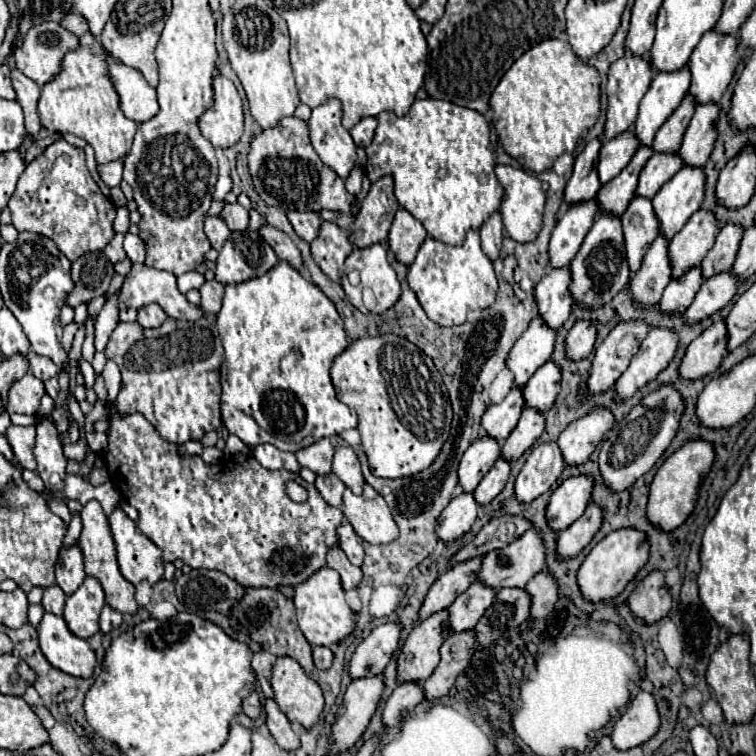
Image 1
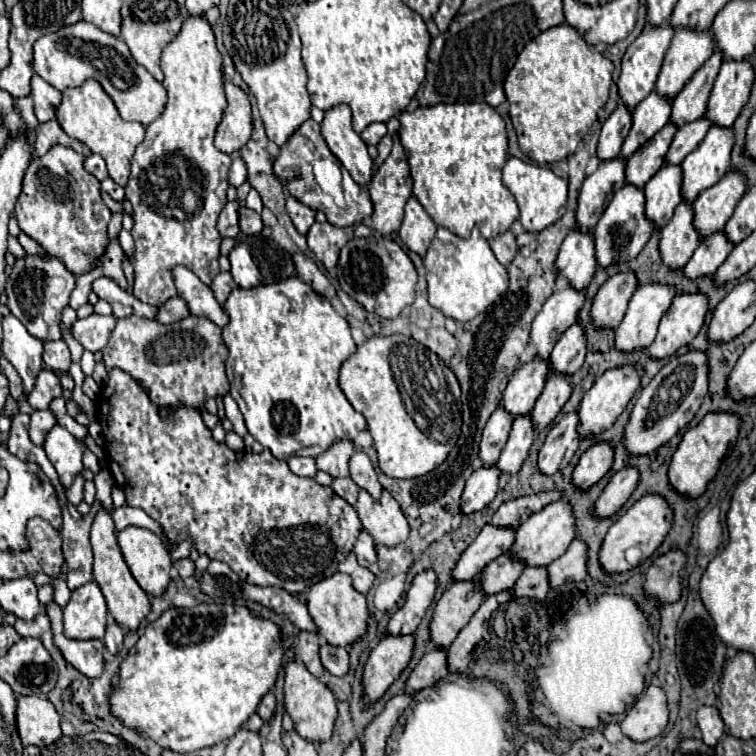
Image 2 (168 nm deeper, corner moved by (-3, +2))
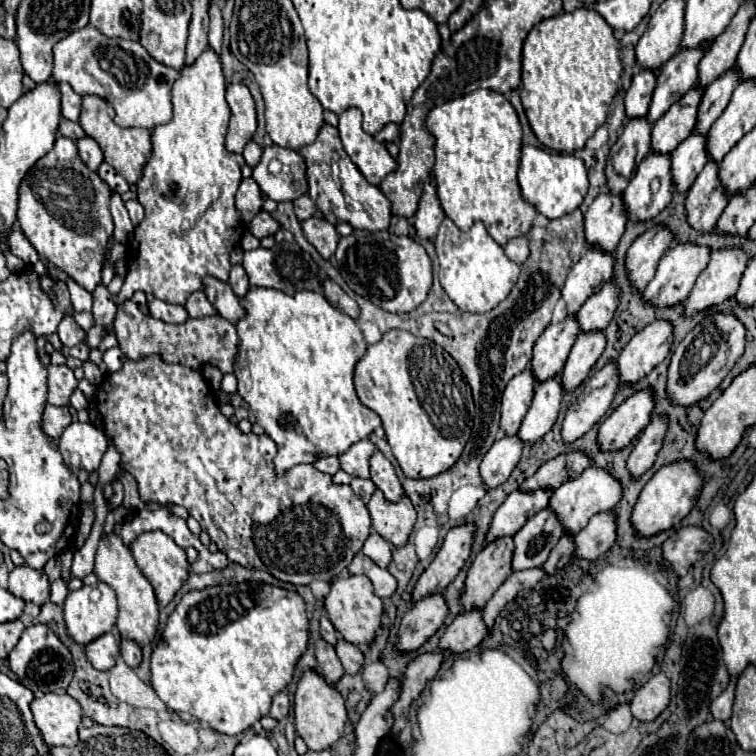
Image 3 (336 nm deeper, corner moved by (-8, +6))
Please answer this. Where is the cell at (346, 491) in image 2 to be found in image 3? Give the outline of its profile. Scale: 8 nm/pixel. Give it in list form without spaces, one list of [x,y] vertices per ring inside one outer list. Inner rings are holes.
[[[353,478],[351,488],[353,488],[353,492],[355,492],[365,504],[371,500],[373,492],[377,490],[377,486],[373,484],[373,480],[363,480],[363,478]]]

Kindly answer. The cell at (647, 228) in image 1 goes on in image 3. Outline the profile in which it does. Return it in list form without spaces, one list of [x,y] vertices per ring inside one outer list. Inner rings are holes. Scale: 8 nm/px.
[[[693,132],[671,154],[671,174],[675,188],[685,192],[697,178],[699,170],[703,170],[707,160],[707,136],[697,136],[697,132]]]

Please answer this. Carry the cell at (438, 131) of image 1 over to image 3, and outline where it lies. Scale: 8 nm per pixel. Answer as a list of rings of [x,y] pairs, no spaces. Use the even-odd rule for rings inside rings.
[[[477,90],[435,106],[425,126],[435,136],[437,160],[433,174],[445,214],[461,230],[469,230],[473,222],[481,220],[501,246],[511,238],[525,236],[537,210],[521,196],[521,186],[517,184],[523,132],[511,102],[499,92]]]

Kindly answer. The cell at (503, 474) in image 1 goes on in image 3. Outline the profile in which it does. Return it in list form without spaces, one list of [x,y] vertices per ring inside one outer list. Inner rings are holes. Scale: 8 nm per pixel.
[[[553,376],[545,382],[539,382],[535,388],[533,404],[519,428],[519,438],[527,444],[533,444],[541,436],[545,436],[557,420],[565,398],[565,388],[561,384],[561,376]]]

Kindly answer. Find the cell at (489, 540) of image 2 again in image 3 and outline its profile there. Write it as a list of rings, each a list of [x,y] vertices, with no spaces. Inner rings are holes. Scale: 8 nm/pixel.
[[[537,488],[537,492],[523,492],[523,490],[511,492],[493,516],[487,542],[499,536],[515,536],[529,516],[537,514],[541,508],[549,504],[551,494],[553,494],[551,488]]]

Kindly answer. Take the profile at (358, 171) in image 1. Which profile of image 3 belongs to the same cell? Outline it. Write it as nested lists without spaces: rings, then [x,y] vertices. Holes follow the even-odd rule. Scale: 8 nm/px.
[[[309,218],[301,222],[305,238],[317,248],[317,252],[323,258],[331,258],[337,250],[337,242],[339,242],[339,234],[335,230],[335,226],[331,222],[327,222],[325,218]]]

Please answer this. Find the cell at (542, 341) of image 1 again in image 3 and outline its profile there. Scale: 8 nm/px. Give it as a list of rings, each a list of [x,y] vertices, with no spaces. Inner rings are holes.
[[[587,248],[581,260],[571,268],[563,298],[567,300],[567,312],[577,312],[581,304],[593,294],[599,292],[601,286],[613,276],[615,252],[605,252],[601,248]]]

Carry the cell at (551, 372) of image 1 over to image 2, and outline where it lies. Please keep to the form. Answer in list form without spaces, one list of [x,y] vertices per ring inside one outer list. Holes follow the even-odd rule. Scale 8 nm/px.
[[[572,324],[562,338],[556,342],[552,354],[550,354],[550,376],[554,374],[576,374],[582,364],[584,364],[584,356],[586,356],[586,342],[584,342],[584,332],[578,324]]]

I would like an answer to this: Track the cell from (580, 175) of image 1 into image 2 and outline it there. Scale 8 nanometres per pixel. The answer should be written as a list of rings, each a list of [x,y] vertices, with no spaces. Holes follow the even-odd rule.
[[[620,104],[602,126],[602,134],[596,148],[598,160],[612,160],[612,156],[620,154],[620,144],[630,132],[630,126],[632,126],[632,114],[626,110],[626,106]]]

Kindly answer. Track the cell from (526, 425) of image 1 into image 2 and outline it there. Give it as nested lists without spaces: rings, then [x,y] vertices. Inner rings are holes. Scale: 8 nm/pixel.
[[[552,376],[546,380],[546,386],[544,386],[542,394],[538,396],[536,406],[530,412],[532,424],[536,424],[536,430],[542,430],[548,424],[552,424],[552,420],[556,418],[560,408],[570,398],[570,392],[572,392],[570,376]]]

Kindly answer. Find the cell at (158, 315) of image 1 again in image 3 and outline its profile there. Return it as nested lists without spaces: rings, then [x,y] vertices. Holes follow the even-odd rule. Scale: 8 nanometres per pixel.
[[[193,292],[185,304],[187,312],[191,318],[205,318],[205,316],[215,316],[217,310],[213,308],[213,304],[207,300],[205,292]]]

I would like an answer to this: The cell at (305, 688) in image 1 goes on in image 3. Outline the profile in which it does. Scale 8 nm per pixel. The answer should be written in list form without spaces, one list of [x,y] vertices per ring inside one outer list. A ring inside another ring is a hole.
[[[305,672],[295,692],[295,728],[297,734],[305,740],[307,748],[313,752],[331,748],[341,738],[345,722],[347,712],[343,696],[333,686],[329,686],[317,672]]]

